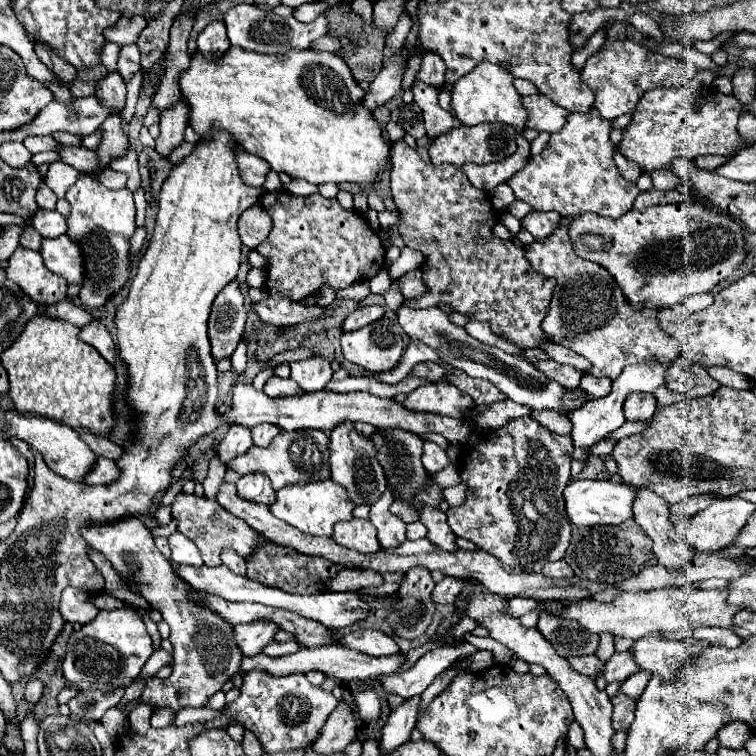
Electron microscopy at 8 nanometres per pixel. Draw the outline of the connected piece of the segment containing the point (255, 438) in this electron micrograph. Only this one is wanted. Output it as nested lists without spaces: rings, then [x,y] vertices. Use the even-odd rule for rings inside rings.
[[[274,424],[256,426],[256,428],[252,430],[252,442],[254,442],[254,446],[264,448],[264,446],[268,446],[268,444],[272,442],[272,438],[274,438],[278,432],[280,432],[280,428],[274,428]]]

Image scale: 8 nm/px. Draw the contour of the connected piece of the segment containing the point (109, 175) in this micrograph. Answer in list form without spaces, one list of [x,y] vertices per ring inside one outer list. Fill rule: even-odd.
[[[108,168],[100,174],[100,182],[106,188],[126,188],[126,180],[128,180],[128,176],[124,172],[116,172],[112,168]]]

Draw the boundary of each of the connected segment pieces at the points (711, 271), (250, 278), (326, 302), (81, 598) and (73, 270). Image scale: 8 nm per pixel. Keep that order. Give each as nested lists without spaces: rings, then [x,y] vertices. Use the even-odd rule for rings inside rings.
[[[688,200],[680,204],[650,206],[642,212],[630,210],[616,220],[596,214],[582,214],[572,218],[570,238],[576,254],[590,262],[602,264],[616,278],[628,302],[636,308],[640,304],[646,304],[648,308],[670,308],[690,294],[710,292],[720,280],[728,278],[746,258],[744,228],[718,208]]]
[[[252,268],[246,277],[246,282],[250,287],[263,288],[266,278],[266,272],[261,269]]]
[[[324,286],[318,294],[314,294],[316,304],[322,306],[322,308],[330,308],[332,302],[334,302],[334,296],[336,296],[336,290],[332,290],[332,288],[328,288],[328,286]]]
[[[68,586],[62,592],[60,600],[60,612],[66,622],[78,622],[78,624],[88,624],[98,616],[98,608],[88,600],[88,594]]]
[[[58,236],[54,240],[42,240],[42,250],[40,250],[44,264],[58,276],[64,276],[68,284],[80,284],[84,278],[84,256],[80,256],[80,248],[76,248],[76,242],[70,240],[68,236]]]

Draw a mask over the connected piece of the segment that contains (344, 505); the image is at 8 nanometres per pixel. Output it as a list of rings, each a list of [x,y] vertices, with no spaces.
[[[334,480],[310,482],[304,486],[286,486],[276,492],[276,502],[270,506],[270,512],[276,518],[284,520],[286,524],[290,524],[310,536],[332,536],[334,524],[342,522],[342,520],[350,520],[352,510],[354,510],[354,506],[348,500],[346,490],[340,484],[336,484]]]

